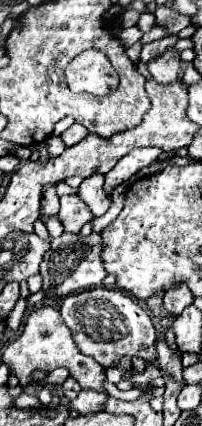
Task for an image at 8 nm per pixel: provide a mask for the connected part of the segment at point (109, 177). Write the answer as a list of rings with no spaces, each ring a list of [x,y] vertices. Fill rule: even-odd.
[[[142,147],[142,149],[130,151],[126,157],[122,157],[122,159],[112,167],[112,171],[106,173],[104,193],[110,197],[110,193],[112,193],[114,187],[118,187],[120,183],[124,183],[124,181],[130,179],[132,175],[136,175],[140,169],[148,167],[150,163],[154,163],[160,155],[162,155],[162,149],[158,149],[158,147]]]

